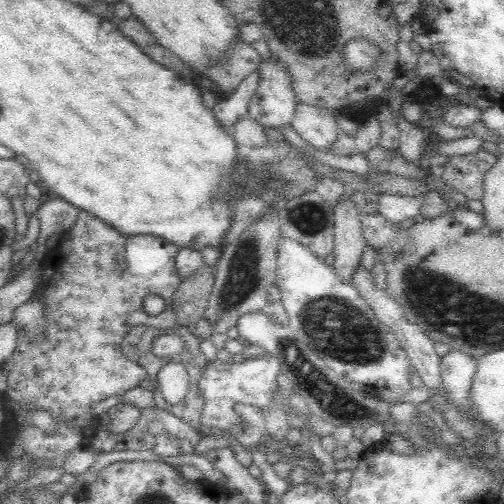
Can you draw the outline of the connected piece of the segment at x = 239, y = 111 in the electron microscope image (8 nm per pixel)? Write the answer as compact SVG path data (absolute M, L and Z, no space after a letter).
M257 71L250 73L222 102L213 106L216 121L226 130L232 131L235 123L249 115L250 100L255 94L259 80Z

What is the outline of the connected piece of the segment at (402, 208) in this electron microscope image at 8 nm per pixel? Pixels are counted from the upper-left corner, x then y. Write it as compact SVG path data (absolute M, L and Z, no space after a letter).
M378 194L377 213L390 222L404 225L419 219L420 198L395 194Z

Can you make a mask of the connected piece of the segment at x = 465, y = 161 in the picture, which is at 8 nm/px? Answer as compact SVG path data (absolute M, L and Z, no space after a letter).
M478 150L474 154L450 156L444 164L442 180L450 188L464 194L468 200L481 200L486 172L497 162L492 152Z

